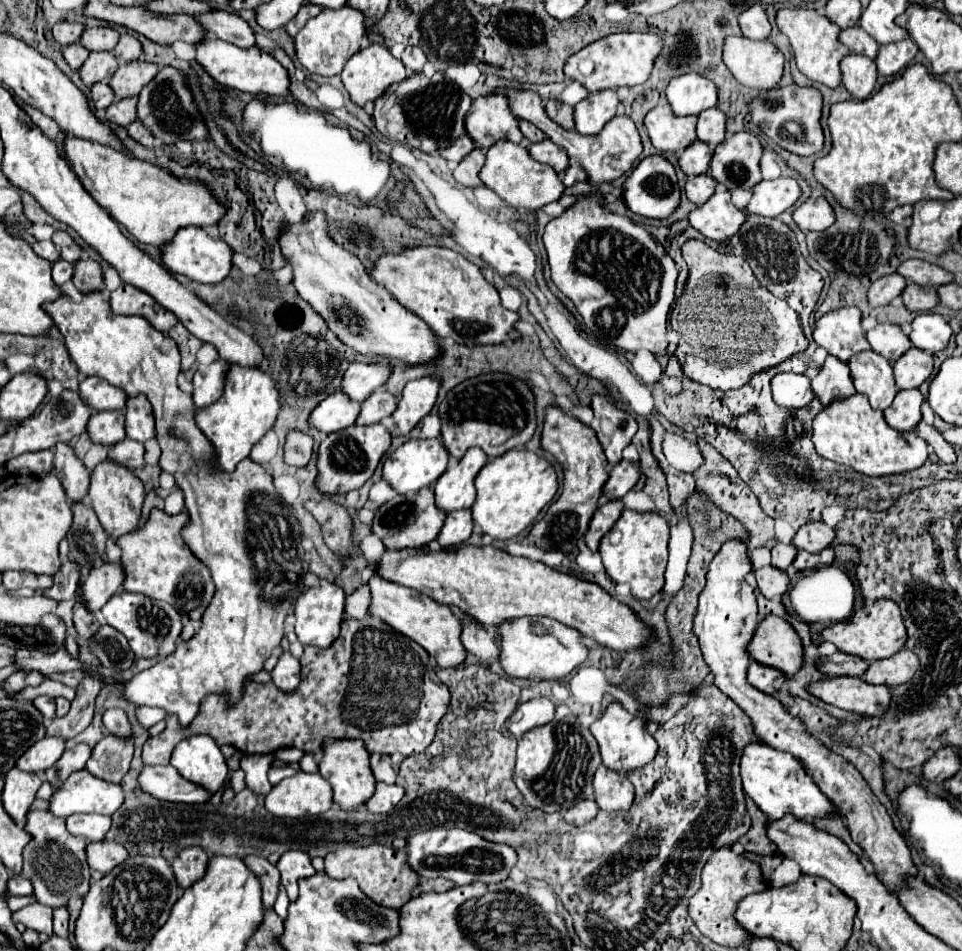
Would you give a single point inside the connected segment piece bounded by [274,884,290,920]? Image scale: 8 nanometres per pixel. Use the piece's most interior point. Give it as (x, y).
(281, 904)

